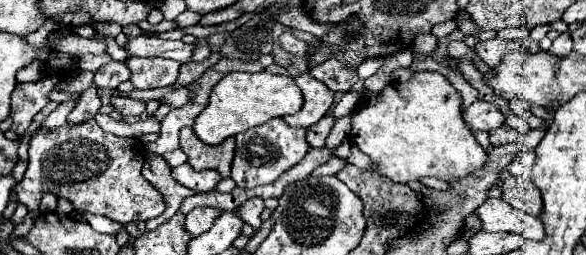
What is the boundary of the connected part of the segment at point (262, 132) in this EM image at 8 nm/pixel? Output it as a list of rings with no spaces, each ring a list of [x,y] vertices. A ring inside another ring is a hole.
[[[280,117],[270,119],[260,127],[252,127],[236,135],[236,153],[234,153],[230,177],[236,181],[238,187],[244,187],[244,189],[274,183],[284,171],[300,163],[308,149],[310,145],[306,141],[306,129],[288,127]]]

